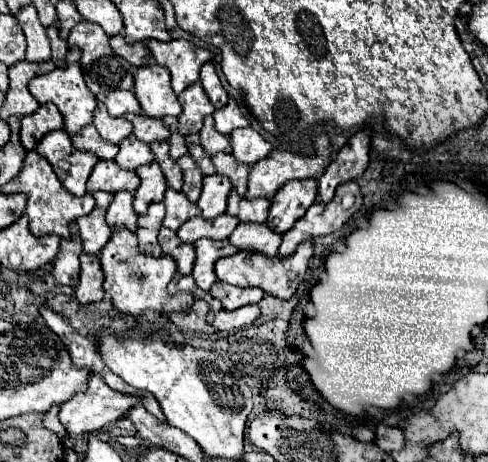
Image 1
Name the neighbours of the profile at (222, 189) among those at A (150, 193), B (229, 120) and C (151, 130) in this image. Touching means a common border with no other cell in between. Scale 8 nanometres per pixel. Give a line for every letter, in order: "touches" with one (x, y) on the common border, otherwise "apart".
A: apart
B: apart
C: apart

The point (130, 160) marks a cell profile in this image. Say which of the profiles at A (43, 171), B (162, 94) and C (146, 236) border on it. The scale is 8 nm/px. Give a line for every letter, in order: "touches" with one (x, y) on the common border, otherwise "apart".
A: apart
B: apart
C: apart

